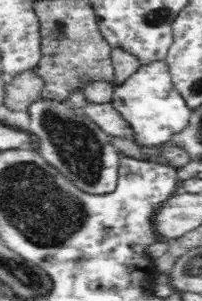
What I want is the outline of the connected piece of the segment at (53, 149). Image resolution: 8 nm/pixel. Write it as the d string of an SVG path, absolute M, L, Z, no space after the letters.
M38 100L30 105L30 127L36 137L34 147L66 179L88 194L109 194L117 187L119 157L111 138L86 114L58 100Z

